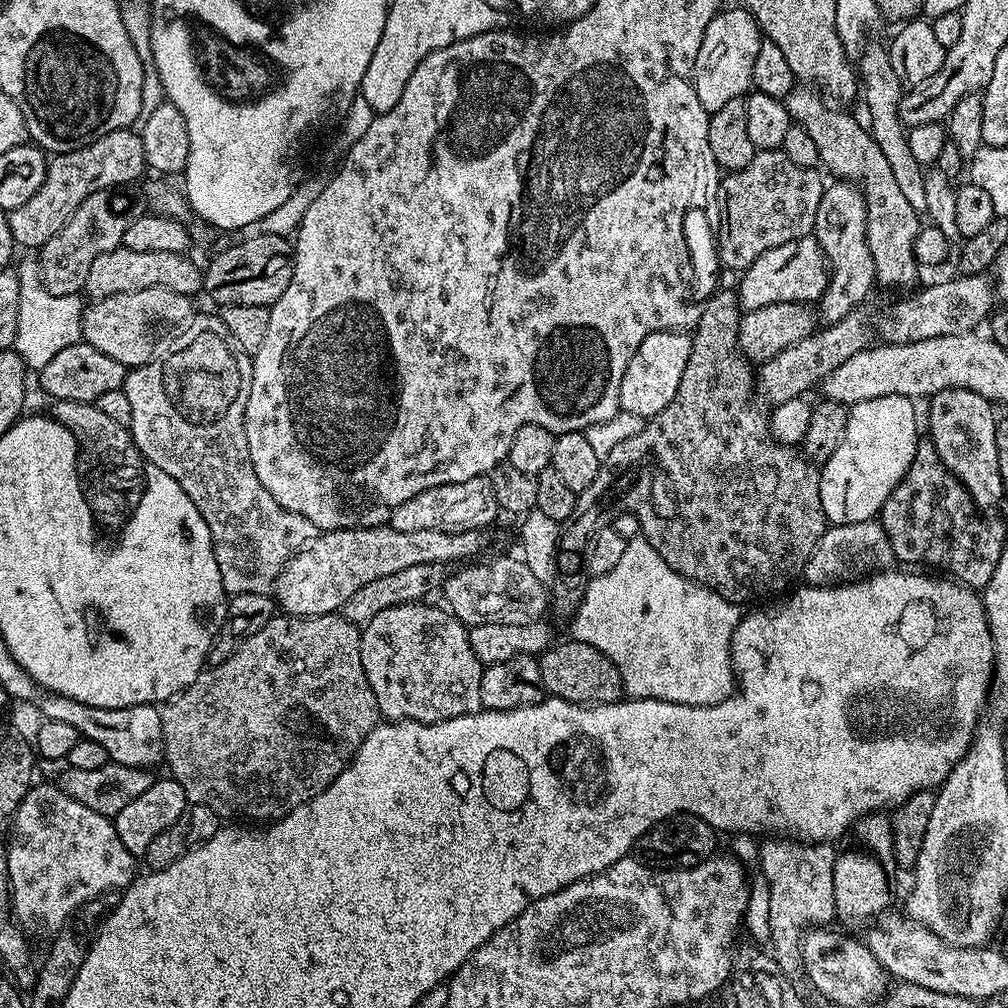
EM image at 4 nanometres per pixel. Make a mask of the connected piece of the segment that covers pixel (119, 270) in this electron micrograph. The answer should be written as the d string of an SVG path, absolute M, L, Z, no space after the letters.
M121 246L94 258L83 291L89 292L92 300L101 300L114 294L170 286L178 294L195 297L196 291L199 293L202 288L202 268L190 257L191 255L182 252L170 254L166 250L130 250Z

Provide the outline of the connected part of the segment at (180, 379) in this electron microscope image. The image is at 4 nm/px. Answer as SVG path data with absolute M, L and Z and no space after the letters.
M212 314L212 316L193 315L186 327L171 337L170 343L176 347L173 352L168 352L165 356L157 354L150 362L131 369L125 375L123 390L127 400L130 401L132 440L145 461L166 470L166 474L170 474L170 478L174 478L178 482L178 486L182 486L182 490L186 490L190 502L194 502L194 506L198 506L198 514L202 514L206 526L210 526L210 538L214 546L214 558L218 562L218 574L222 574L222 586L229 597L238 594L271 593L276 587L278 574L284 569L288 559L295 556L297 552L301 552L303 548L309 547L322 532L321 529L314 526L314 522L310 522L310 518L302 518L302 514L286 510L278 502L274 502L270 490L266 490L266 486L262 486L262 482L258 482L258 474L254 474L254 462L250 462L250 442L246 442L246 426L244 425L246 398L250 398L250 386L252 385L252 356L246 350L242 350L242 346L238 346L234 334L230 334L230 330L226 330L226 326L216 314Z

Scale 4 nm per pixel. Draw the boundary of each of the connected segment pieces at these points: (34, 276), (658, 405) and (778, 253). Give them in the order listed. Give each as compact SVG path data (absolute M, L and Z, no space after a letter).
M35 259L26 261L21 268L18 268L18 275L20 278L20 297L18 298L18 334L16 335L14 351L24 359L25 365L29 369L39 370L46 366L46 362L50 362L50 358L55 358L61 350L66 350L66 346L81 343L80 331L82 330L82 318L86 304L85 301L80 301L79 295L50 294L50 290L46 290L46 286L42 282L40 265Z
M684 330L652 332L638 346L626 374L622 374L620 387L620 412L632 418L651 418L657 416L678 394L678 382L682 382L682 370L690 362L692 337Z
M815 235L803 236L790 242L782 242L782 246L774 246L774 250L766 250L749 268L743 269L738 287L738 303L744 312L758 310L762 306L774 306L774 302L798 302L811 305L819 301L826 290L830 269L824 257L822 246Z

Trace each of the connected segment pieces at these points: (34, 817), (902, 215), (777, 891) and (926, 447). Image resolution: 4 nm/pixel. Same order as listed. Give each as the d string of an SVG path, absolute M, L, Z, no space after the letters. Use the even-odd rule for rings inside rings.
M55 783L32 786L22 798L11 817L12 841L6 845L8 854L8 886L10 889L10 912L21 929L36 932L41 928L47 934L59 933L69 923L75 912L85 904L98 900L106 892L123 890L138 875L137 857L122 846L115 823L109 817L82 806L70 794L66 794Z
M797 86L792 93L786 97L788 112L792 115L795 123L801 124L810 133L810 138L814 138L818 146L820 163L826 169L833 172L833 177L847 180L849 182L861 182L864 200L866 201L866 242L870 246L870 255L874 257L874 270L876 271L877 285L884 288L908 288L916 280L918 265L914 258L914 242L918 238L922 227L922 216L910 206L910 201L902 195L902 189L898 187L898 182L894 182L894 174L890 170L890 162L886 162L886 154L874 142L871 131L863 123L859 124L848 112L843 112L843 107L833 106L815 87Z
M768 838L760 844L759 871L770 886L770 955L789 977L801 971L804 963L804 936L814 928L823 928L836 920L834 906L834 866L837 849L828 842L797 842L791 838Z
M921 439L916 446L914 462L910 470L902 478L902 482L886 498L880 509L879 522L890 538L890 546L894 550L896 560L904 566L920 566L916 564L937 564L945 568L959 583L967 588L982 590L990 582L994 568L998 566L998 558L1002 558L1002 546L1006 542L1004 524L1000 520L983 520L975 502L966 489L956 481L956 476L941 462L936 447L931 439Z

